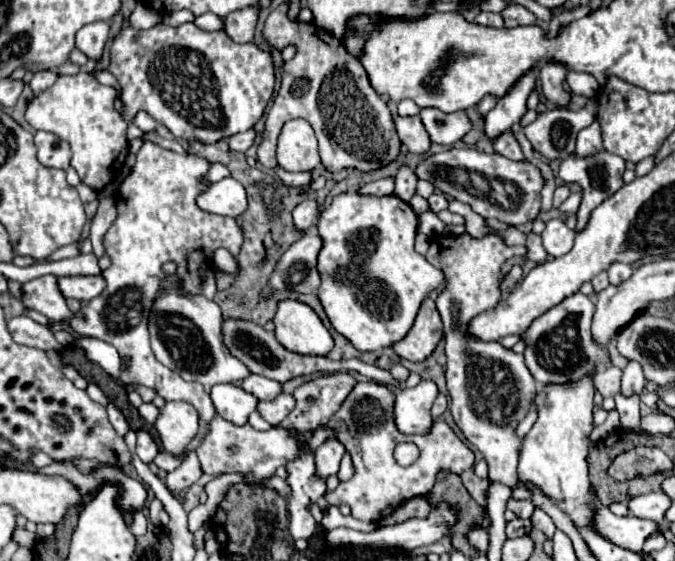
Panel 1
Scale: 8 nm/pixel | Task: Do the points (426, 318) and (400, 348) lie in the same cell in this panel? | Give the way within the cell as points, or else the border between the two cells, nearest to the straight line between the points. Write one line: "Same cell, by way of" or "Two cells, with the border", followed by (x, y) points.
Same cell, by way of (412, 335)

